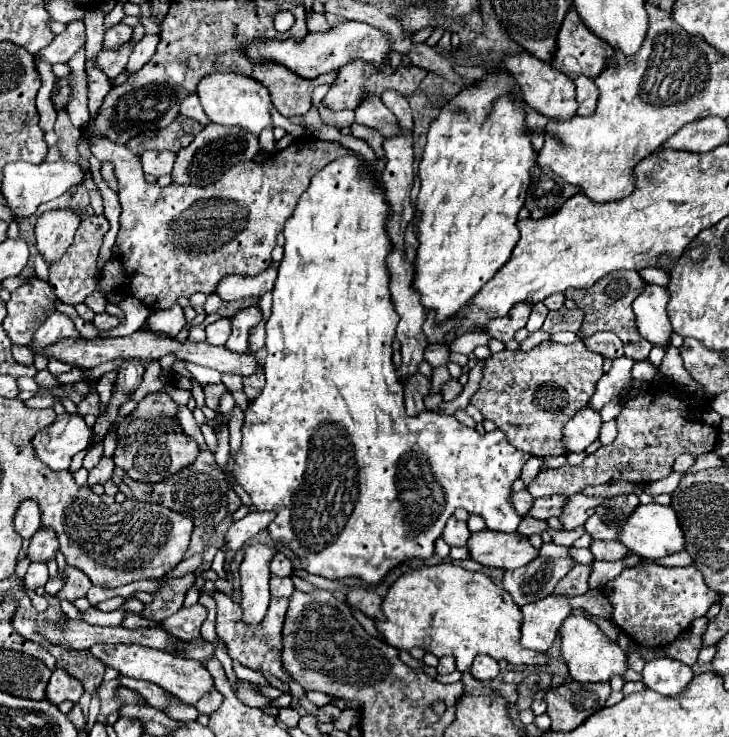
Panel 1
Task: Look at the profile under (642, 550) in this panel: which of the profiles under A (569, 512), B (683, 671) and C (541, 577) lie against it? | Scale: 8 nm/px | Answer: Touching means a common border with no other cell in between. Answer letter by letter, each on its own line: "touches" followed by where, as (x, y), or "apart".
A: apart
B: apart
C: apart

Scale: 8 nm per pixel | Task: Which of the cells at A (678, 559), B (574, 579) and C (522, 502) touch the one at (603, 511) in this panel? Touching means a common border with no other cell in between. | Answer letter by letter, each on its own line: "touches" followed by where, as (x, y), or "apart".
A: apart
B: apart
C: apart

